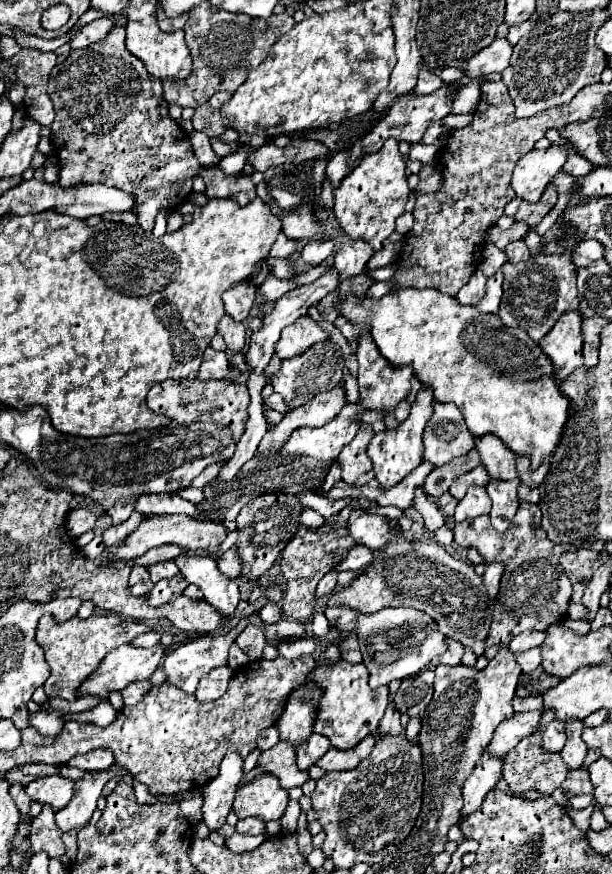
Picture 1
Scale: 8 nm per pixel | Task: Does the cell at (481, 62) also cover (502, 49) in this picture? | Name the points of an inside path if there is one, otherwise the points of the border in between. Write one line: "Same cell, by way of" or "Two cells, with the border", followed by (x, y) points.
Same cell, by way of (491, 56)

